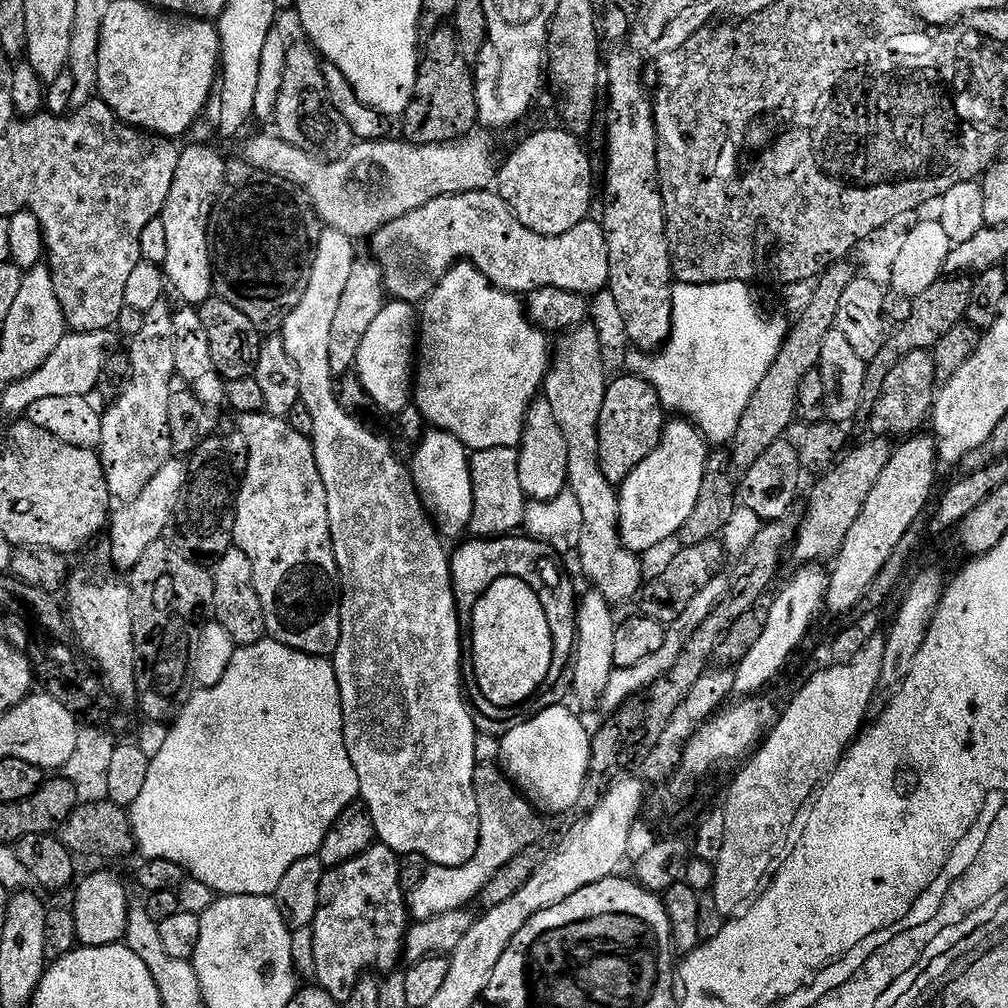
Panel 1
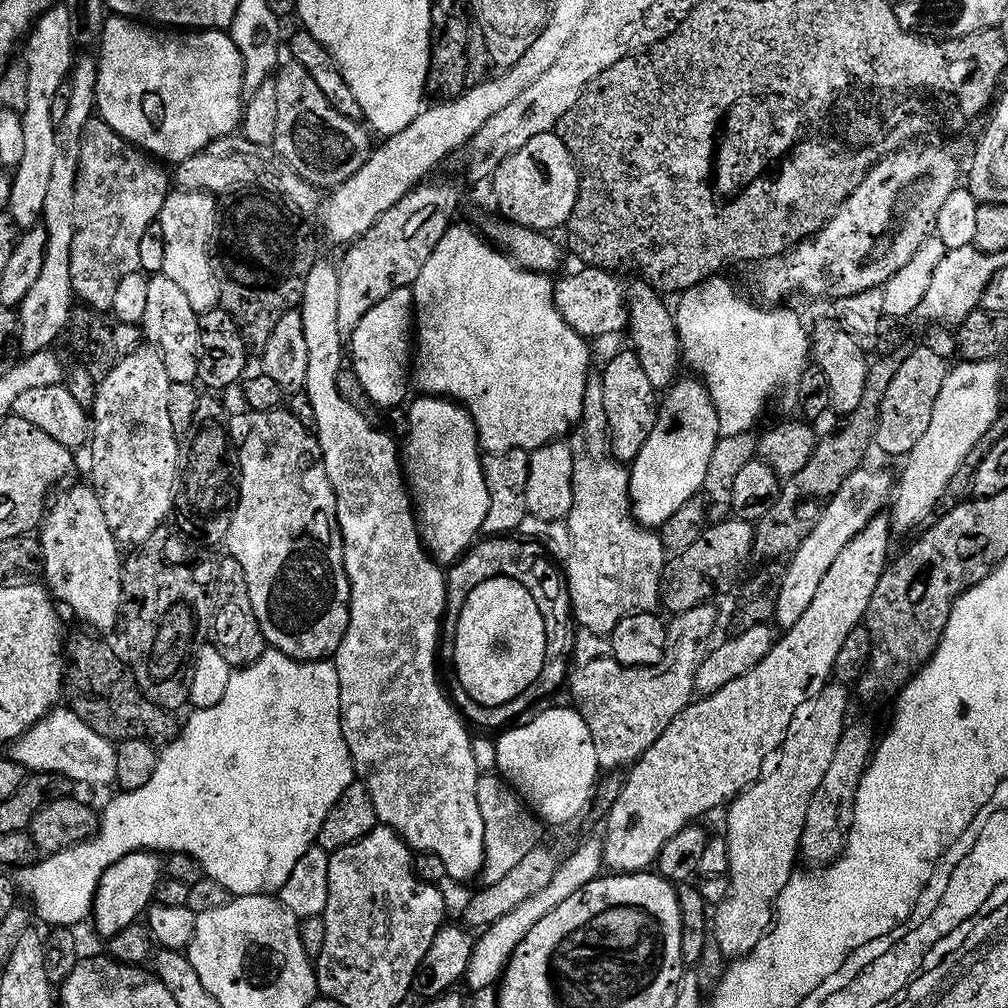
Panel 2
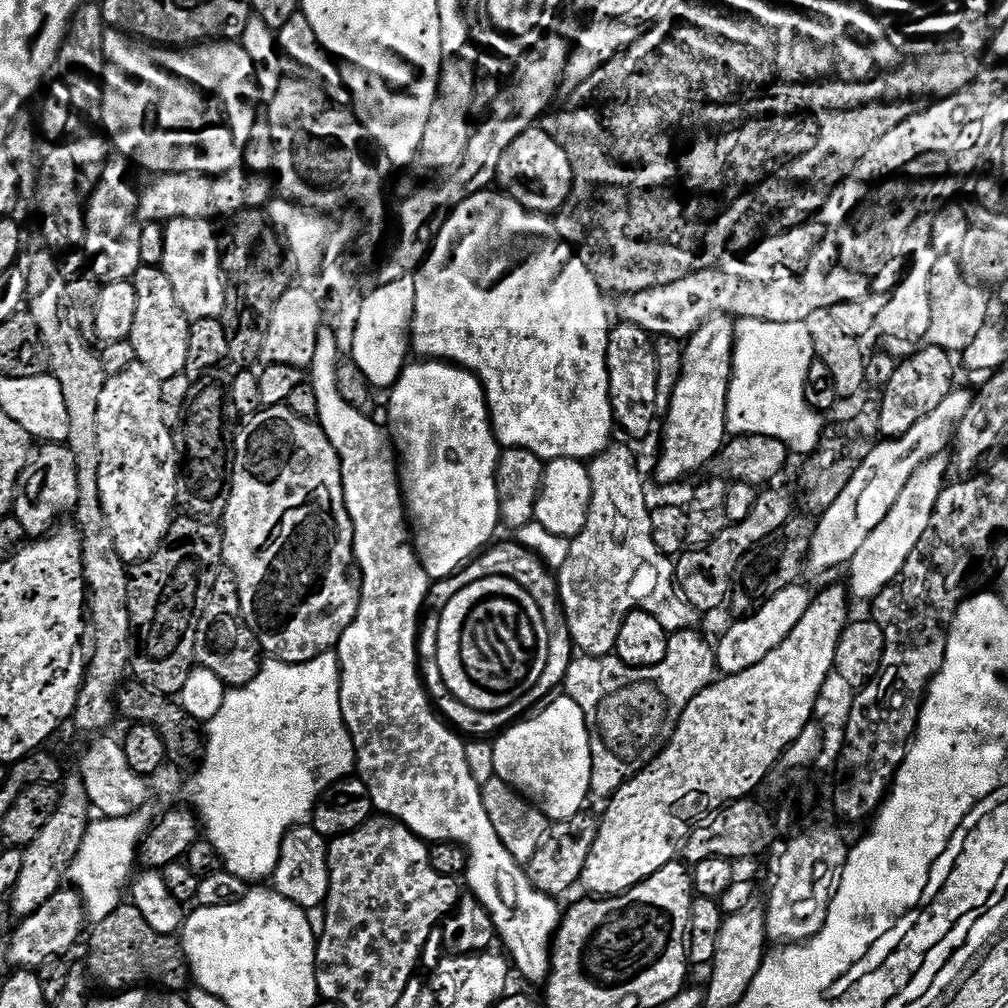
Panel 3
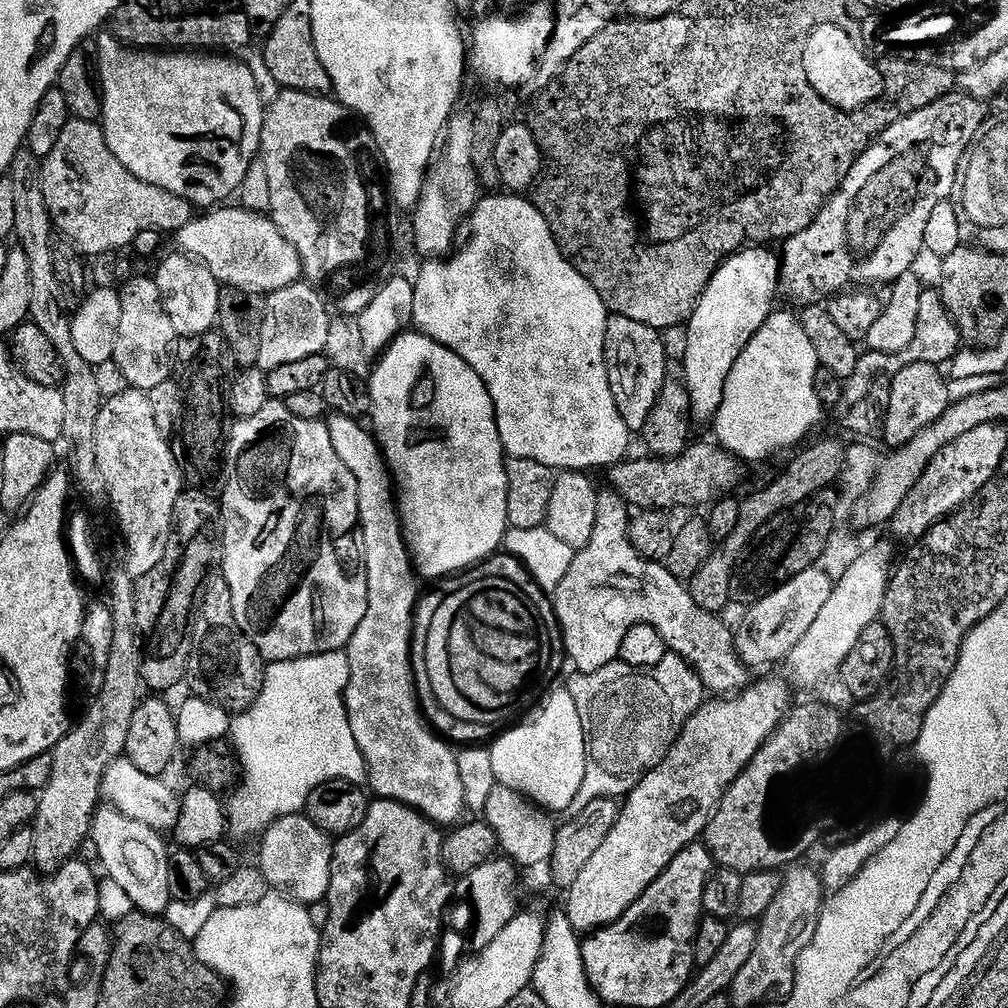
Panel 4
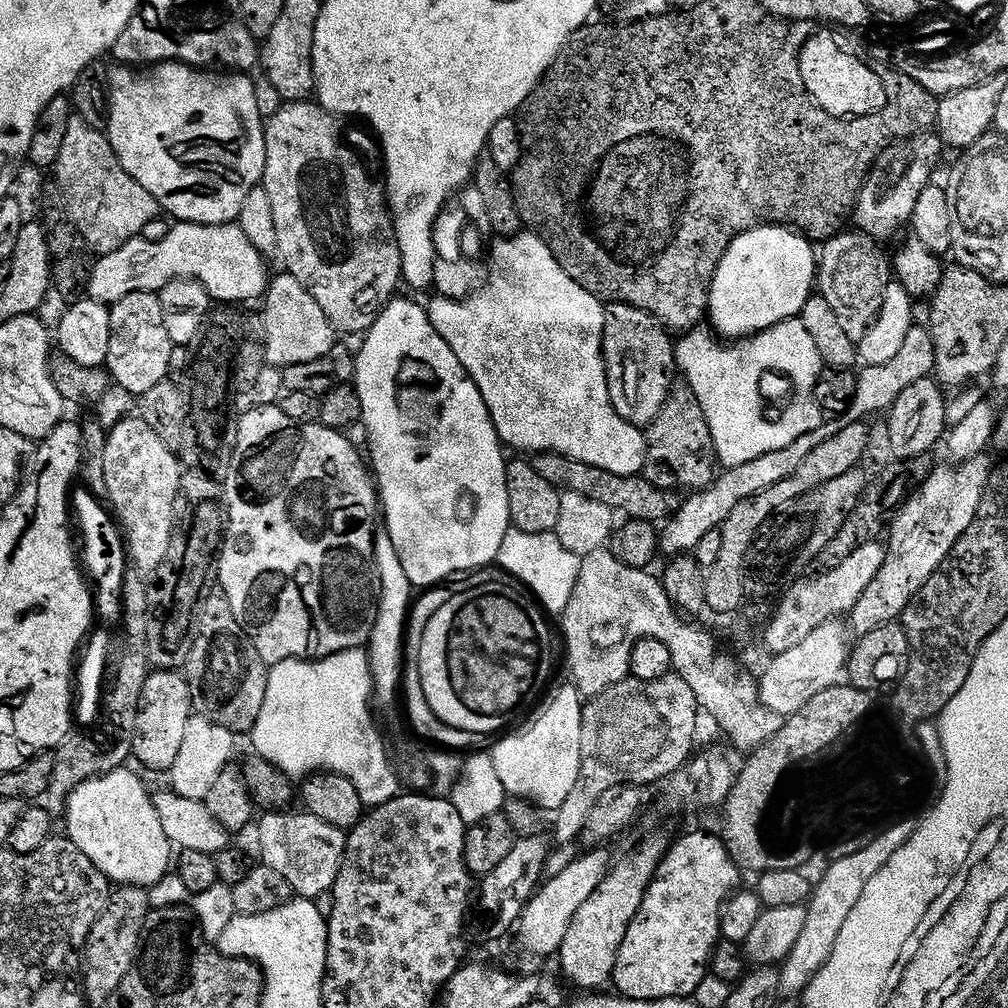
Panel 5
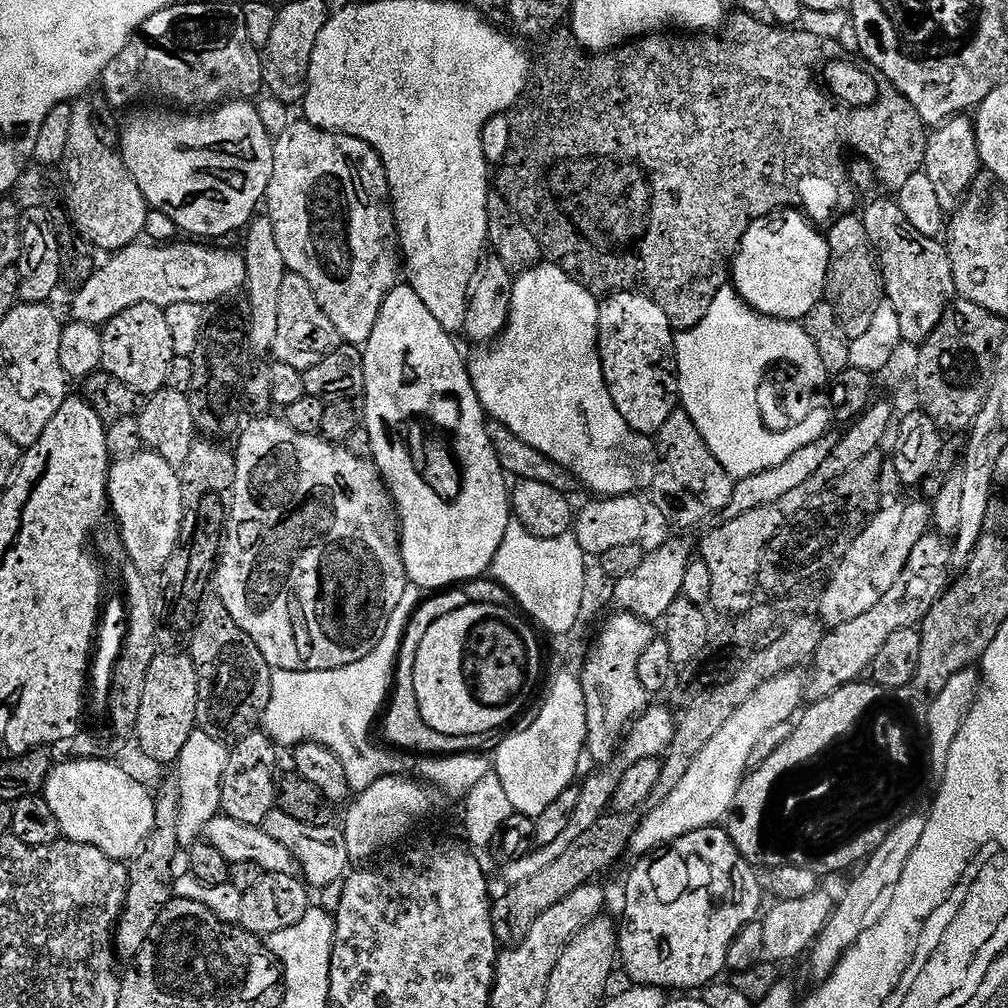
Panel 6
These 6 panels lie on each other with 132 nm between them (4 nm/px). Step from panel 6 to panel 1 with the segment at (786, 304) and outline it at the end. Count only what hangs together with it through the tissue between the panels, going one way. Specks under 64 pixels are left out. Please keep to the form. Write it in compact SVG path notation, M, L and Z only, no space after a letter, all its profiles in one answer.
M683 418L673 420L676 420L673 424L672 421L665 423L662 438L650 458L618 488L620 540L637 554L645 554L666 543L671 536L672 539L679 537L682 526L686 526L686 518L690 518L694 506L698 506L710 448L695 424Z

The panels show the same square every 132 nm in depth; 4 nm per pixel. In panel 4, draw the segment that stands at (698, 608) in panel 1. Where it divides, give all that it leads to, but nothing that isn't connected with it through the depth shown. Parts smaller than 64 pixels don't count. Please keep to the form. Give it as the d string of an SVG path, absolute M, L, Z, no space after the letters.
M669 654L666 658L662 658L662 662L658 662L658 666L653 668L631 668L629 664L607 664L602 666L602 670L594 670L593 672L576 672L573 680L566 684L568 692L574 698L574 706L578 706L578 718L582 718L582 734L586 742L586 778L582 778L582 790L578 790L578 798L574 798L574 802L570 802L568 807L568 816L577 816L582 814L582 810L586 810L586 806L590 806L590 802L595 800L607 800L609 798L623 798L629 792L634 790L634 786L638 786L638 782L642 782L642 778L647 772L652 772L666 758L666 754L670 754L670 750L674 746L674 742L680 737L680 731L686 726L686 722L705 703L706 691L698 674L693 670L691 665L680 656Z

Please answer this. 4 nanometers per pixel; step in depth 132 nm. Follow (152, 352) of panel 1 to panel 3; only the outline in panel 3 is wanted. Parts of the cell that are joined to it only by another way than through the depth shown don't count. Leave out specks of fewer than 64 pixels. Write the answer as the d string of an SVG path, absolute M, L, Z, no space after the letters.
M139 362L132 364L122 374L114 374L108 378L106 386L102 386L102 395L98 401L98 454L100 465L98 466L98 494L102 502L102 510L106 510L106 518L110 521L110 530L114 533L114 546L118 546L118 554L123 558L124 563L131 566L142 560L149 560L158 549L165 543L168 536L168 527L172 524L172 507L175 509L178 504L178 453L176 451L176 436L173 429L162 422L162 382L146 366Z

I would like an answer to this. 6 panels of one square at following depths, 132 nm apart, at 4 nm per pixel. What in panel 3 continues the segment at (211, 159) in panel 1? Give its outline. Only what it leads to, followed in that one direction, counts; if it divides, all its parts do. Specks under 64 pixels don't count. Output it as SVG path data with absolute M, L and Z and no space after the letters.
M178 218L164 224L166 250L163 269L170 286L174 286L174 298L187 314L189 321L206 318L221 319L226 306L224 276L220 268L220 241L213 221L198 218Z

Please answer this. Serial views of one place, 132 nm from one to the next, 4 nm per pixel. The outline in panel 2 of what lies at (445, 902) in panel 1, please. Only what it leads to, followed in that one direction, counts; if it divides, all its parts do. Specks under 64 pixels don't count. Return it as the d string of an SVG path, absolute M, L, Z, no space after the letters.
M499 774L481 775L476 787L478 806L482 810L482 822L484 823L484 871L483 879L488 884L499 882L506 878L530 850L541 847L540 828L541 821L535 812L520 799L520 795L512 788L512 785Z

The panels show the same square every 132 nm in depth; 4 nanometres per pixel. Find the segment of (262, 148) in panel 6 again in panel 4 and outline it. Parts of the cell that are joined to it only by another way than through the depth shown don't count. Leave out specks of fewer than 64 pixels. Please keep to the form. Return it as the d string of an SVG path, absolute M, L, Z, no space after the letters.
M111 34L104 35L101 35L98 40L100 81L104 87L102 127L104 137L114 154L114 158L118 158L118 162L122 162L122 166L130 169L135 176L142 178L144 182L150 182L150 186L170 190L170 194L178 194L178 198L188 200L197 209L212 210L225 202L231 201L228 199L231 196L233 199L239 193L250 166L257 163L260 156L260 139L262 138L266 105L260 98L260 91L256 85L252 68L249 65L239 64L236 58L229 58L224 54L197 54L192 50L172 50L169 52L164 50L137 50L122 43L121 40L116 39Z

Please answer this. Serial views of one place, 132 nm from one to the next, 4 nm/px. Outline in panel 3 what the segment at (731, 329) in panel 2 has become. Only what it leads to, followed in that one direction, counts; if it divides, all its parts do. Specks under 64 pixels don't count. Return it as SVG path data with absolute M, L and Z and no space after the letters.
M761 320L735 321L736 344L732 347L732 381L728 391L728 430L729 433L738 436L765 436L771 440L779 440L786 445L789 453L800 455L800 458L807 458L820 447L822 437L825 435L826 427L822 421L821 413L814 411L806 402L806 374L810 374L812 361L816 359L814 342L810 338L810 330L806 330L804 322L762 322Z

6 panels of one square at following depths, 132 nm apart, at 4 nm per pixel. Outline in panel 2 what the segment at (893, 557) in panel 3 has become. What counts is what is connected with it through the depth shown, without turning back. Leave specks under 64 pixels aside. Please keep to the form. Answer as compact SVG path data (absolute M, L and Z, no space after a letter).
M996 358L960 362L957 368L955 365L949 371L946 382L942 382L942 394L938 394L938 402L934 402L934 418L930 418L930 430L926 430L926 438L922 438L922 442L918 442L906 457L905 464L908 465L898 476L892 512L890 508L890 523L897 533L918 527L932 511L937 511L942 494L946 494L946 486L950 486L950 478L954 478L966 454L974 450L982 434L986 434L1000 416L999 362Z

